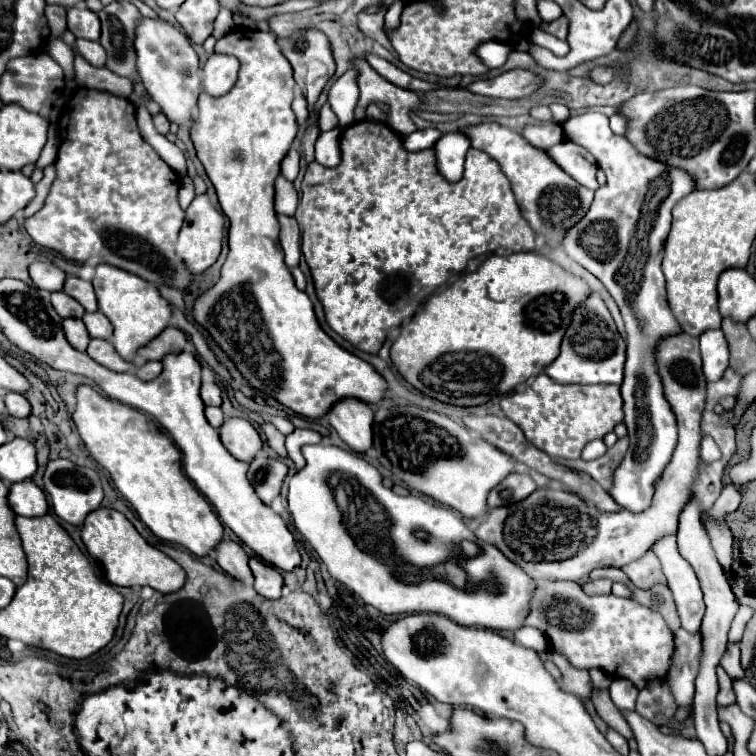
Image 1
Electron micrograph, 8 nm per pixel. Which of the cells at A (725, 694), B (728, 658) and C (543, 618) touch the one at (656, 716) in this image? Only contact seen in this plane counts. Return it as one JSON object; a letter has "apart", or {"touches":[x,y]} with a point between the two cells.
{"A":"apart","B":"apart","C":{"touches":[651,679]}}

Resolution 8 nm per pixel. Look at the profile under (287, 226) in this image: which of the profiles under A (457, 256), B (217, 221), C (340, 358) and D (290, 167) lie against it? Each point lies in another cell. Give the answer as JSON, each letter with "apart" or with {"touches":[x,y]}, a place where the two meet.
{"A":{"touches":[299,237]},"B":"apart","C":{"touches":[280,243]},"D":"apart"}

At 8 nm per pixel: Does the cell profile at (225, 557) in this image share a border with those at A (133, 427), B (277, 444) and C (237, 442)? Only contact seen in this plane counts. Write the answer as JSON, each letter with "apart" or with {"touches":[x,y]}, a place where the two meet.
{"A":{"touches":[216,546]},"B":"apart","C":"apart"}

